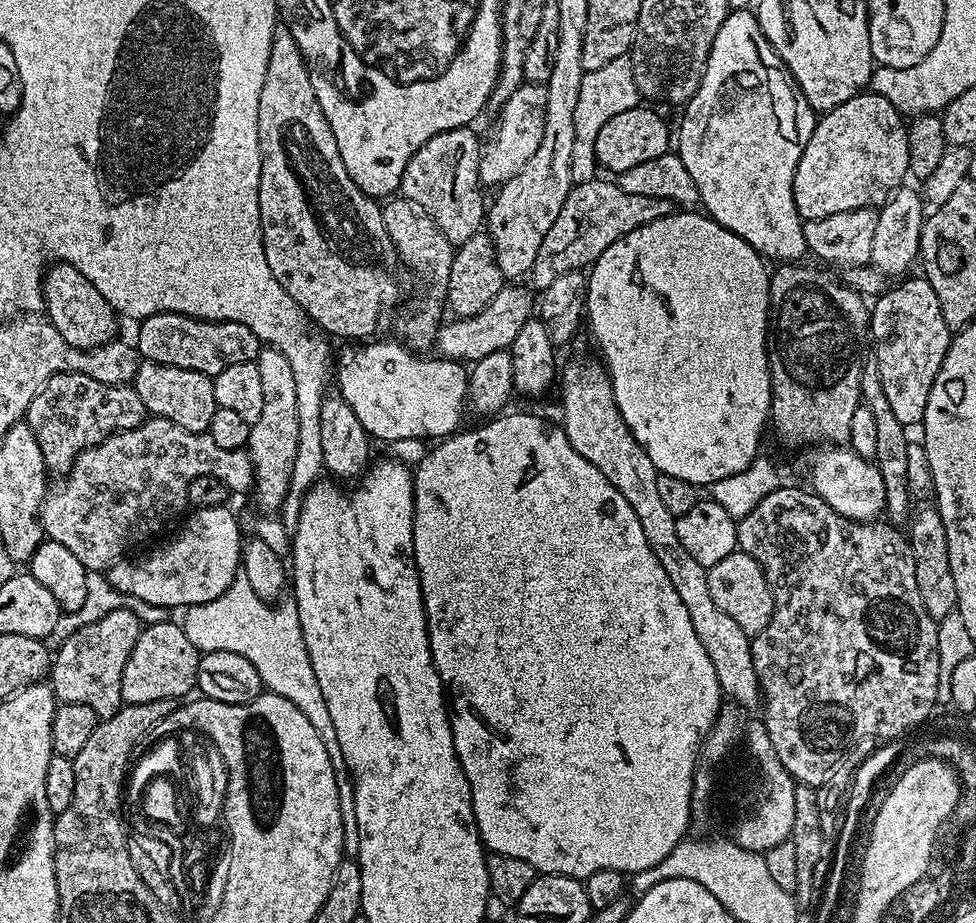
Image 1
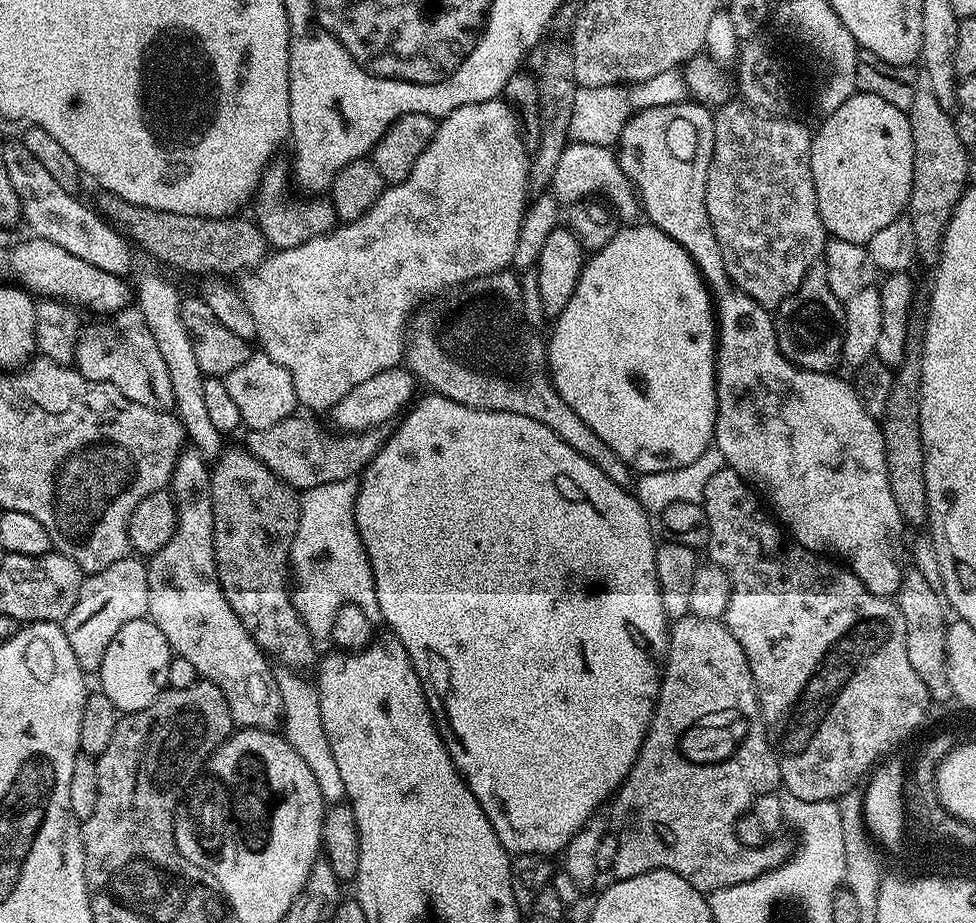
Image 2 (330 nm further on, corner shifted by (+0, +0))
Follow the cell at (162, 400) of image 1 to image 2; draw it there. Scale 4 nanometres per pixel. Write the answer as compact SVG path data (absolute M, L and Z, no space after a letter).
M129 306L109 315L107 318L97 319L97 324L92 324L80 333L80 340L76 344L76 359L74 367L83 374L87 380L102 382L122 390L130 402L138 402L138 406L153 408L159 412L172 412L175 409L174 382L170 382L170 369L166 361L162 359L162 353L158 351L158 342L154 342L154 334L150 334L150 326L146 326L146 318L140 309Z

